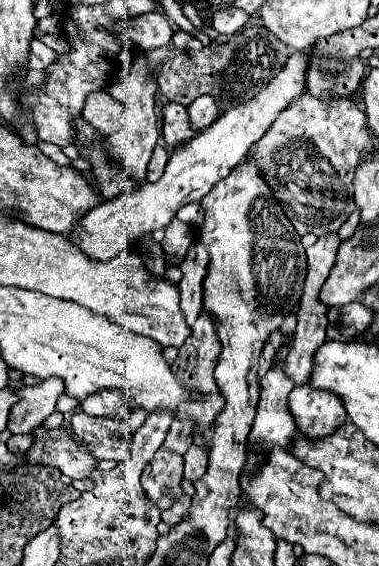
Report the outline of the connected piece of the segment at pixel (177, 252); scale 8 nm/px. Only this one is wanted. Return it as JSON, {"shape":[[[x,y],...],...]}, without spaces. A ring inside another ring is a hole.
{"shape":[[[177,220],[171,222],[165,228],[165,238],[163,238],[163,252],[169,264],[181,264],[191,242],[193,242],[193,228],[187,226],[185,222]],[[189,230],[189,232],[187,232]]]}

